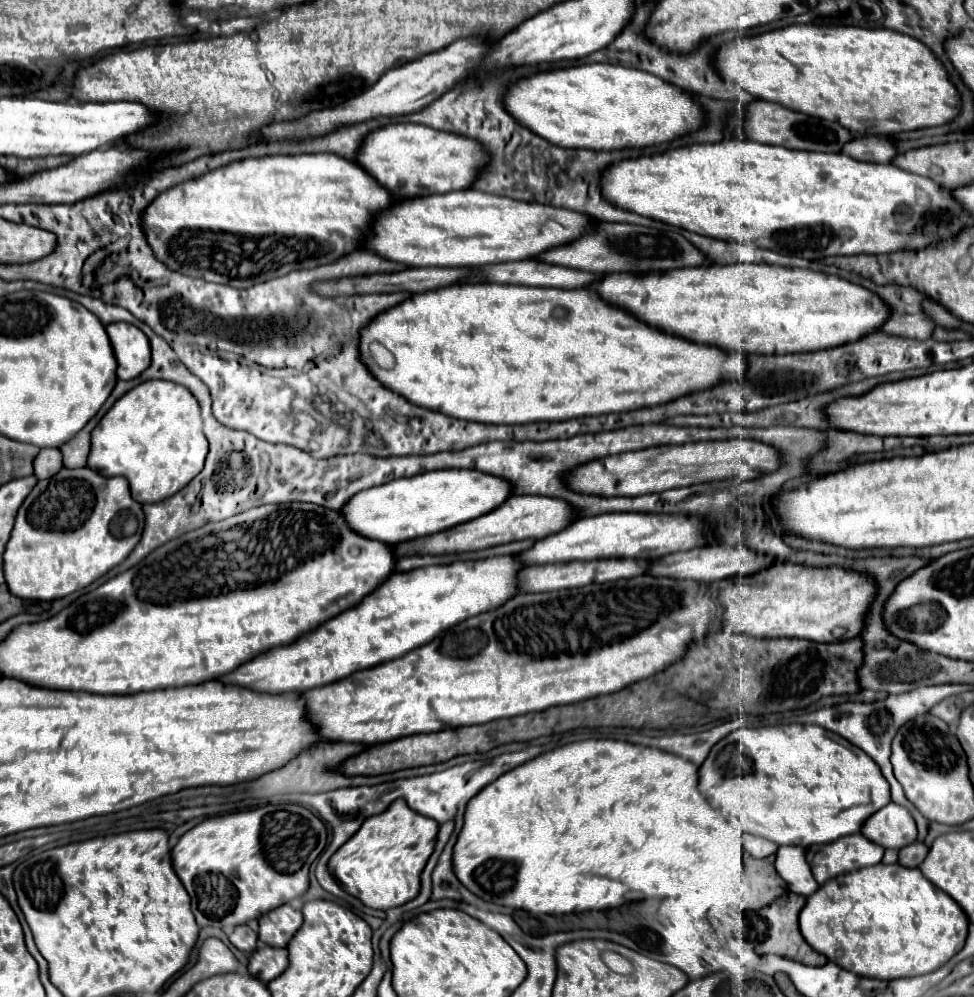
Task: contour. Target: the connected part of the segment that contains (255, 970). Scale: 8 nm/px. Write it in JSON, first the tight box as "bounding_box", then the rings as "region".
{"bounding_box":[248,945,288,981],"region":[[[262,945],[260,949],[256,949],[250,955],[250,963],[248,963],[248,973],[260,981],[272,981],[278,975],[282,975],[288,967],[288,951],[286,949],[278,949],[278,947],[268,947]]]}

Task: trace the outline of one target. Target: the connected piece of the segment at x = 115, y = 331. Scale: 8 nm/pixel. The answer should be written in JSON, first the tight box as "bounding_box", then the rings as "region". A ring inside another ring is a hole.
{"bounding_box":[106,323,150,379],"region":[[[110,323],[106,327],[114,357],[118,361],[118,379],[134,379],[150,365],[148,337],[130,323]]]}

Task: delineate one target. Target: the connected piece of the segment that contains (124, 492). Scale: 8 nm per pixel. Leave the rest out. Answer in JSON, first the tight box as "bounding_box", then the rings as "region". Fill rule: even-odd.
{"bounding_box":[2,467,142,599],"region":[[[62,467],[54,477],[38,481],[18,509],[2,555],[6,585],[20,599],[66,597],[122,563],[140,541],[142,525],[142,505],[130,497],[124,477],[104,477],[90,467]]]}

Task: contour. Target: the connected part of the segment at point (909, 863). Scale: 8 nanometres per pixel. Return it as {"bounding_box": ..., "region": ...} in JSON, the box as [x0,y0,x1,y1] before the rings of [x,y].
{"bounding_box":[898,841,928,867],"region":[[[914,841],[914,843],[900,849],[898,863],[904,865],[904,867],[918,867],[924,861],[926,853],[928,853],[928,847],[924,843],[920,843],[920,841]]]}

